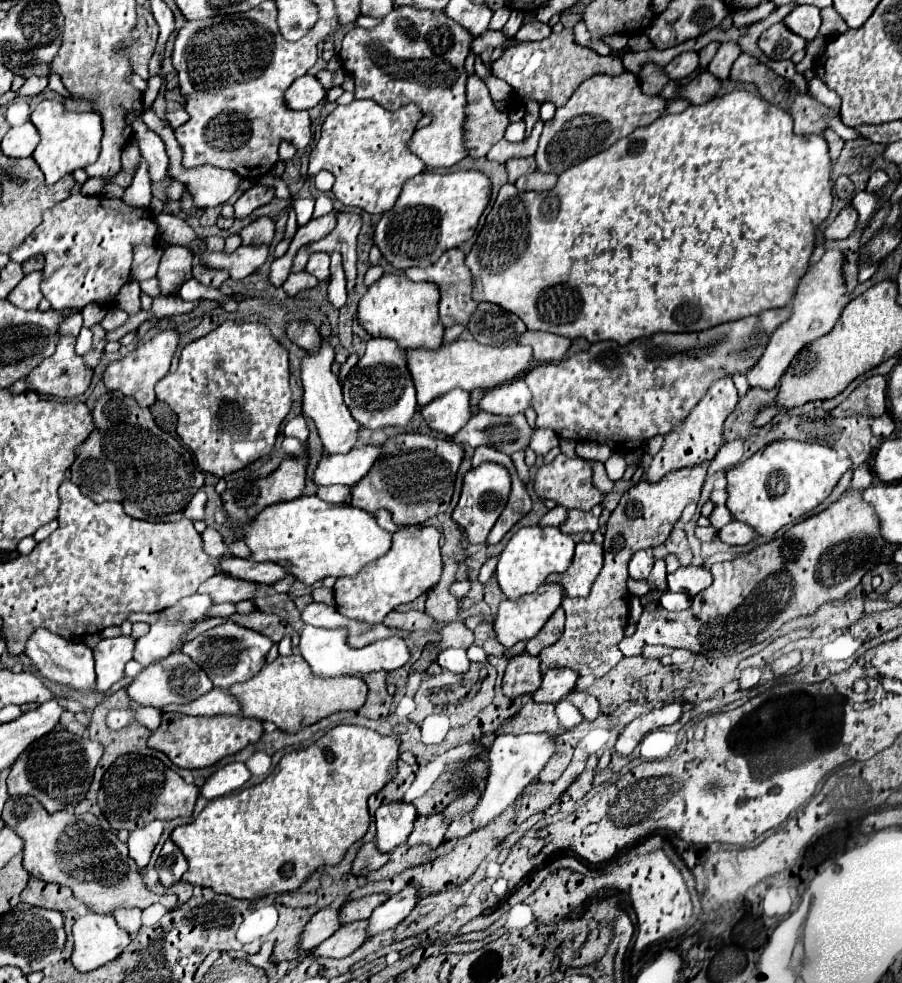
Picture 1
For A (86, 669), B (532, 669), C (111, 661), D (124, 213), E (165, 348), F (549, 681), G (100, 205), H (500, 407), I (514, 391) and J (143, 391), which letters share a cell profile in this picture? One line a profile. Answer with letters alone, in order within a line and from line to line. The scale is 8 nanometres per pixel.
A
B
C
D G
E J
F
H I

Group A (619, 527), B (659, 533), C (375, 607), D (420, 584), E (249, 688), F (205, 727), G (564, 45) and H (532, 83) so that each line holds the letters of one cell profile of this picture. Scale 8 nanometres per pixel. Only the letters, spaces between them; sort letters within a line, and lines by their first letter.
A B
C D
E
F
G H

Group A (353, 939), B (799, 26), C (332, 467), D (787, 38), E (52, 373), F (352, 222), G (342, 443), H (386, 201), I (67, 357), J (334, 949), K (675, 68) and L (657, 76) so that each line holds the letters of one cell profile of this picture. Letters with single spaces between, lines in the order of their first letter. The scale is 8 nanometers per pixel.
A J
B
C
D
E I
F
G
H
K
L

